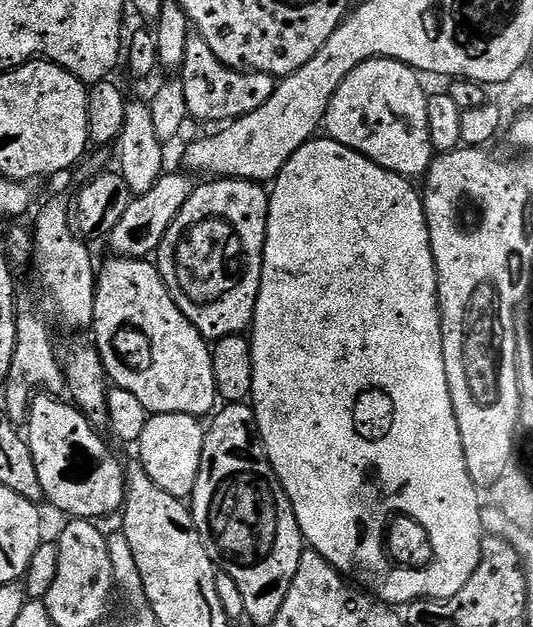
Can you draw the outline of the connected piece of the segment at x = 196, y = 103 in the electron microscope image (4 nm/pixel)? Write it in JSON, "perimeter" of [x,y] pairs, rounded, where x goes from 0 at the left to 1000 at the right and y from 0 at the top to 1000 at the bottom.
{"perimeter":[[[355,53],[349,59],[349,97],[341,97],[334,124],[349,148],[349,174],[355,191],[370,190],[375,196],[405,196],[426,199],[439,190],[452,190],[477,174],[492,174],[507,155],[514,155],[520,121],[499,116],[467,116],[441,113],[426,107],[409,91],[402,91],[402,78],[386,72],[386,65],[371,54]]]}

